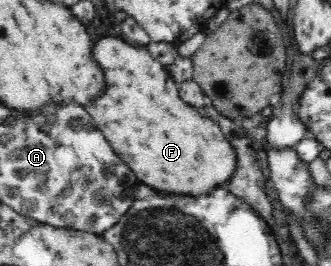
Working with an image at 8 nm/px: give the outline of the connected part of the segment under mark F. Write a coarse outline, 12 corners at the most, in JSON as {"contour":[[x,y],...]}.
{"contour":[[107,36],[89,106],[143,184],[201,196],[233,145],[148,50]]}

